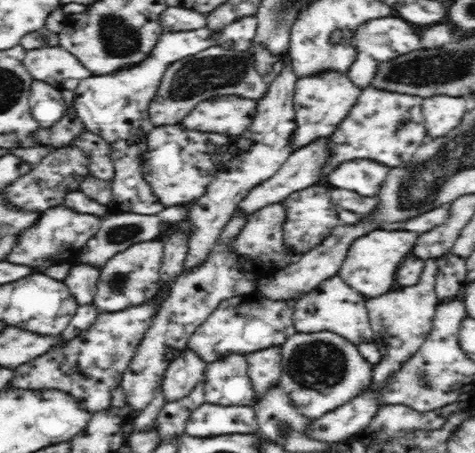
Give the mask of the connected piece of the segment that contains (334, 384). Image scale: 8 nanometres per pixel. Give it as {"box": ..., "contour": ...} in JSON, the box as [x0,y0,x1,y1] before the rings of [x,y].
{"box":[278,332,373,420],"contour":[[[295,332],[279,346],[282,349],[282,371],[278,386],[309,419],[316,420],[349,403],[373,382],[373,364],[361,356],[356,344],[337,333]]]}

